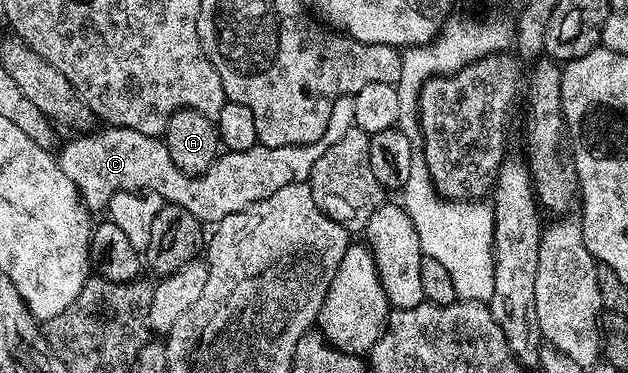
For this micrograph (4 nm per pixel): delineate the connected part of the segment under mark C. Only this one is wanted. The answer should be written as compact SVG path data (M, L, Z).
M354 95L340 96L340 100L332 104L332 116L320 140L307 146L268 148L257 145L244 152L222 152L208 172L193 176L180 172L180 168L172 164L172 156L168 156L168 148L161 137L144 136L144 132L119 126L79 133L71 137L74 139L62 151L57 151L56 157L64 176L78 189L78 197L87 211L105 211L116 192L133 190L159 194L163 203L187 209L203 224L216 224L224 216L232 216L232 212L240 212L253 202L272 196L272 192L288 188L288 184L306 182L312 168L316 168L316 160L355 126L355 116Z

